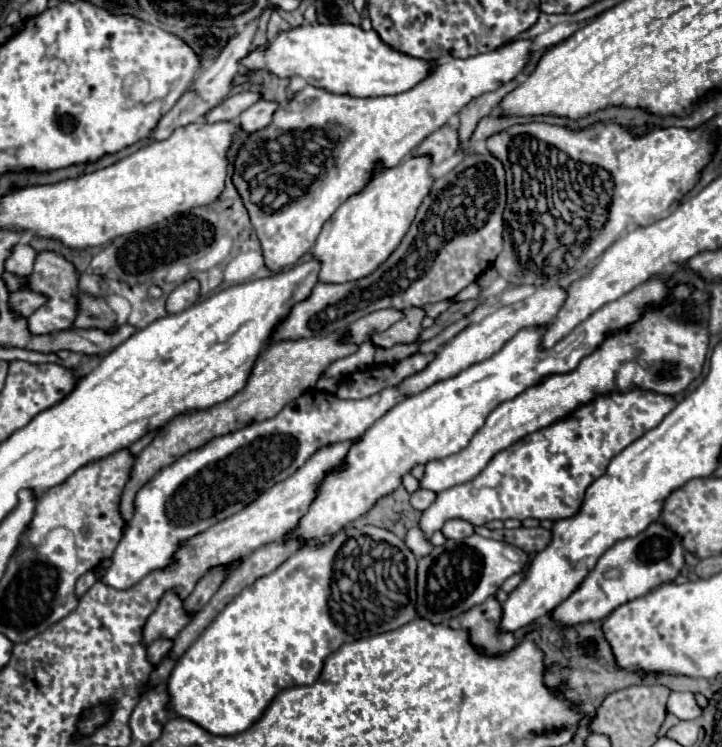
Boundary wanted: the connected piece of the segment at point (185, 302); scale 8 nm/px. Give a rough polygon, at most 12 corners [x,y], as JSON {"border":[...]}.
{"border":[[196,280],[180,284],[166,300],[166,312],[190,308],[200,294]]}

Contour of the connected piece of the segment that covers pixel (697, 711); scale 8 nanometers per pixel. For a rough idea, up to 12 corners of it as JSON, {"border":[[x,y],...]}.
{"border":[[670,692],[666,710],[679,719],[699,716],[692,692]]}

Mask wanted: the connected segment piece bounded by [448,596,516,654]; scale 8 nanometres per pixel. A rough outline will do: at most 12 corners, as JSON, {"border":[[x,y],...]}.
{"border":[[496,596],[448,620],[488,654],[514,648]]}

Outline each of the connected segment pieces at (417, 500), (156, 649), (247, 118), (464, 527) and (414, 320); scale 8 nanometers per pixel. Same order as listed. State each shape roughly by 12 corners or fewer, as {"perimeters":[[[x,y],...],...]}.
{"perimeters":[[[416,490],[410,504],[416,510],[426,510],[434,502],[432,490]],[[156,638],[148,646],[148,660],[156,664],[170,648],[170,638]],[[276,102],[252,104],[238,116],[240,132],[268,126]],[[448,520],[442,530],[446,538],[460,540],[474,534],[466,520]],[[408,308],[404,320],[374,334],[372,344],[392,348],[414,344],[422,334],[424,312]]]}

